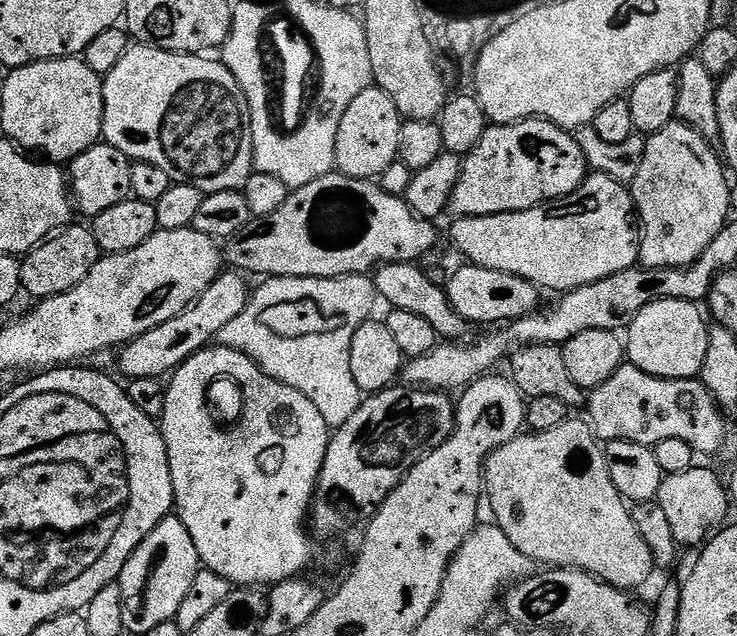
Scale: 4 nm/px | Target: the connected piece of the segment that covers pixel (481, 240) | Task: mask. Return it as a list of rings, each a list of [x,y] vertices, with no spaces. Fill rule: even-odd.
[[[601,172],[585,175],[578,190],[560,200],[521,212],[462,216],[451,222],[452,244],[467,263],[514,274],[541,290],[556,292],[552,294],[610,278],[610,274],[637,267],[640,259],[631,191]]]

